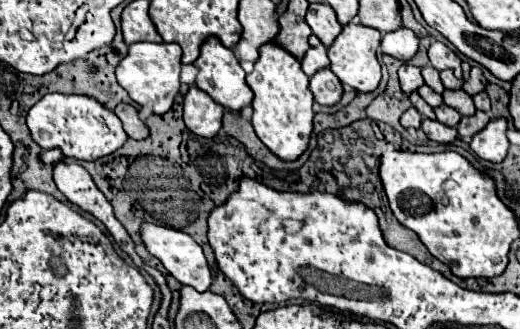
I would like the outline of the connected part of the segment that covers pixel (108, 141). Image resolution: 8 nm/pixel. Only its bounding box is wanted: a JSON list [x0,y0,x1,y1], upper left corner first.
[28,94,126,160]

